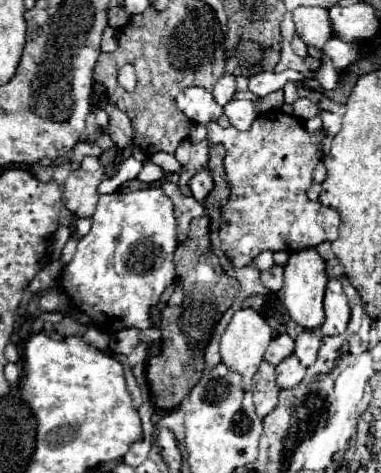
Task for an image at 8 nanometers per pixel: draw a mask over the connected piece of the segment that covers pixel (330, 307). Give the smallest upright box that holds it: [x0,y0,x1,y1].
[320,280,350,336]

